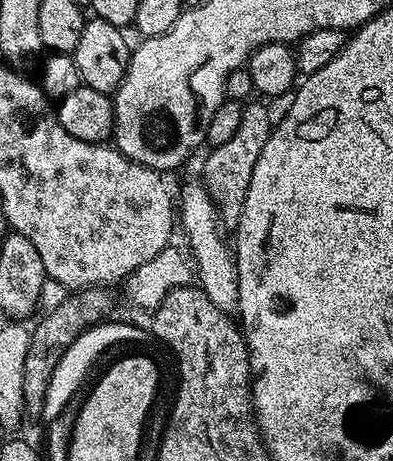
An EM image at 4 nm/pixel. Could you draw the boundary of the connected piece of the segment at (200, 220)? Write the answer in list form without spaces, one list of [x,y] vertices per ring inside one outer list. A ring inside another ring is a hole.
[[[194,180],[182,190],[180,198],[180,230],[186,233],[186,242],[190,245],[189,257],[196,269],[197,285],[223,312],[233,315],[238,308],[238,269],[234,259],[234,248],[229,237],[222,235],[224,223],[218,214],[212,196],[208,196],[201,181]]]

